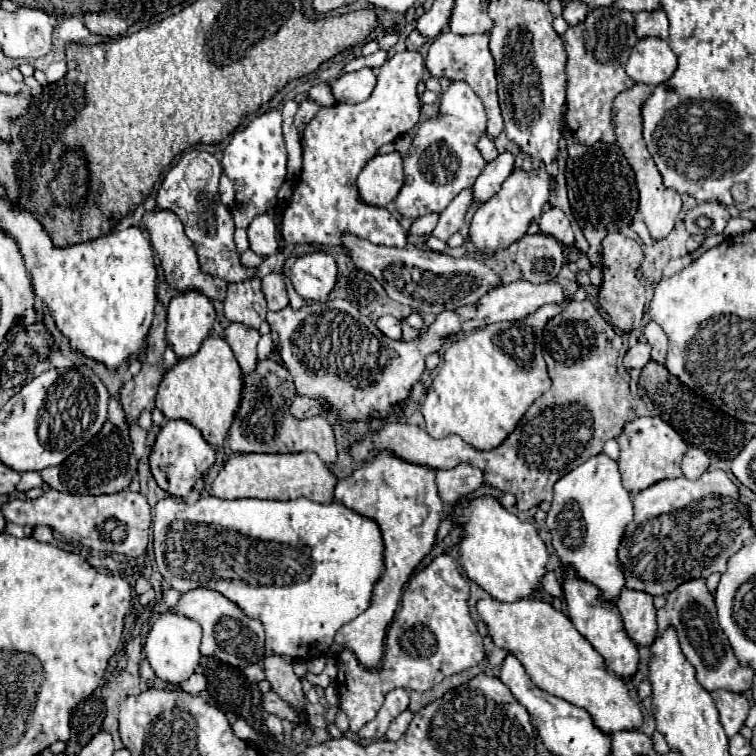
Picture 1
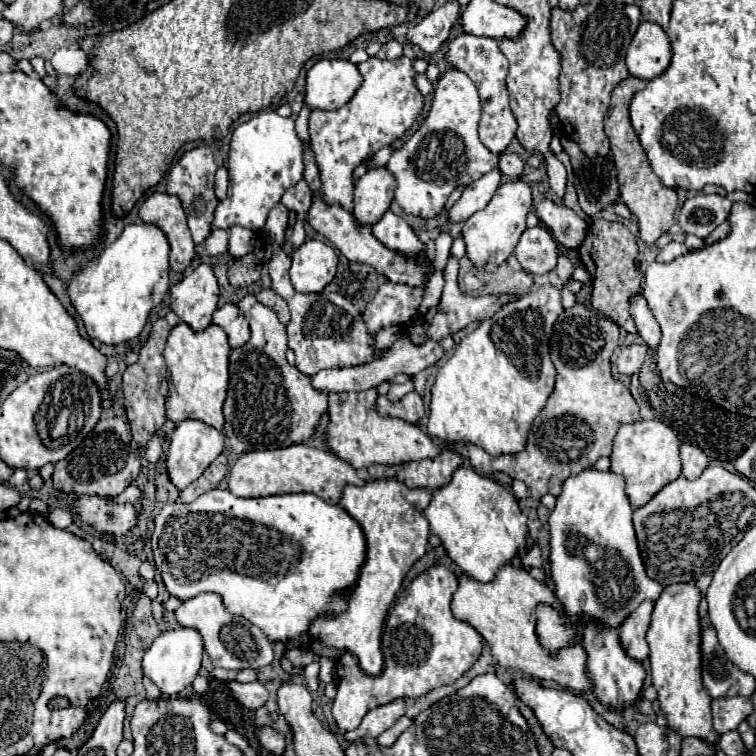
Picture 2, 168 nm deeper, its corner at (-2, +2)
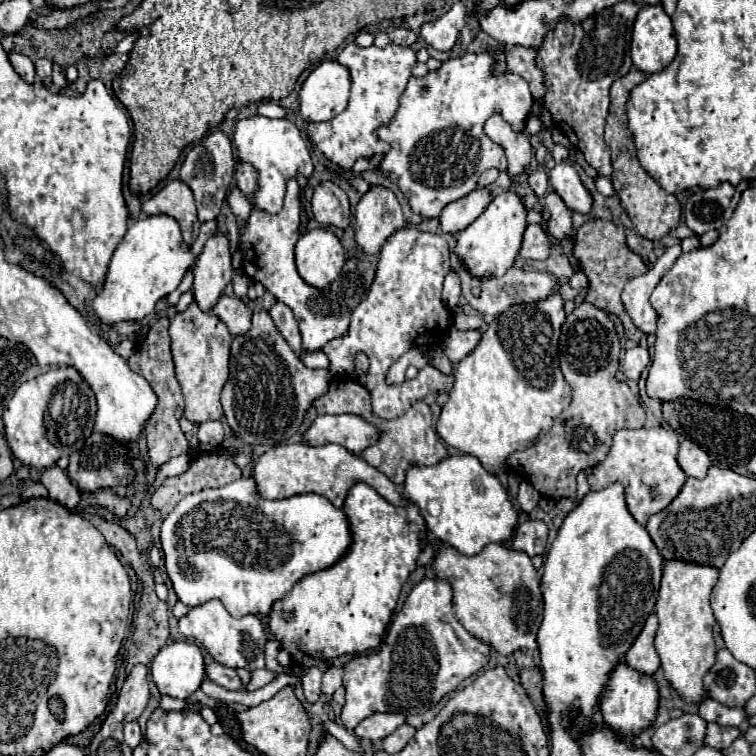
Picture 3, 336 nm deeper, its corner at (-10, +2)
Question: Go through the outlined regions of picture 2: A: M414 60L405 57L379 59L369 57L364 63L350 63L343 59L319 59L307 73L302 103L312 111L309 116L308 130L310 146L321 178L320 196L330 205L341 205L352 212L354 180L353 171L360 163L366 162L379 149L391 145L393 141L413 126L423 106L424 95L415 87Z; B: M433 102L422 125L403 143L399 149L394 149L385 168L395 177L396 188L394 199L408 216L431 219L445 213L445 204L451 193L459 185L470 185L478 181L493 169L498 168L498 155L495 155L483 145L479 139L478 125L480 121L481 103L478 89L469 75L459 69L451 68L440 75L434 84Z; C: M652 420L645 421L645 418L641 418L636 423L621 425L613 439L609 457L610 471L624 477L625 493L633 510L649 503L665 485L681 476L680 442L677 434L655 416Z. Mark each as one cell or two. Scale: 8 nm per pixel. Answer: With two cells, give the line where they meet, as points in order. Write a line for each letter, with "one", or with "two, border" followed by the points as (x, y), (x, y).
A: two, border (356, 65), (361, 79), (350, 99), (335, 110), (316, 110), (312, 112)
B: one
C: one

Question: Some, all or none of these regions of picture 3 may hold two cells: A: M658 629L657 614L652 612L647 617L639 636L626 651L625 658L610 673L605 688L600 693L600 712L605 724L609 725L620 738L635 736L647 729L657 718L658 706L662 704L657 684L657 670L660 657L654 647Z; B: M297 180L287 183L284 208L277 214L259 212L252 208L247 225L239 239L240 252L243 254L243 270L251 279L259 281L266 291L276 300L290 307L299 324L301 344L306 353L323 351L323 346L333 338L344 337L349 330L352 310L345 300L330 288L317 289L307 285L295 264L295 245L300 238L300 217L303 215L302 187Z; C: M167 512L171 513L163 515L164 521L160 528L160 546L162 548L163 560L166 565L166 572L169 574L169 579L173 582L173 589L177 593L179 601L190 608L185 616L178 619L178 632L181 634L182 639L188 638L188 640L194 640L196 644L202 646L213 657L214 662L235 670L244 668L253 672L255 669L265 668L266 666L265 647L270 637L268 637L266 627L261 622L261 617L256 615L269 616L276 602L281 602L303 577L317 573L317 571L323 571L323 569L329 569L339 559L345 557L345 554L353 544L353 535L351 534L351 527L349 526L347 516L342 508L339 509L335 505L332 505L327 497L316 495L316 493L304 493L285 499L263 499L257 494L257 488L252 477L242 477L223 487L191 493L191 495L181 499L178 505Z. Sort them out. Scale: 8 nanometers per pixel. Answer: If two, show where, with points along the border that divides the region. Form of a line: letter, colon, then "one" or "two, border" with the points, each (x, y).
A: two, border (624, 659), (631, 667), (654, 676)
B: one
C: two, border (189, 607), (215, 598), (233, 616), (239, 617), (245, 614), (253, 614), (255, 616)

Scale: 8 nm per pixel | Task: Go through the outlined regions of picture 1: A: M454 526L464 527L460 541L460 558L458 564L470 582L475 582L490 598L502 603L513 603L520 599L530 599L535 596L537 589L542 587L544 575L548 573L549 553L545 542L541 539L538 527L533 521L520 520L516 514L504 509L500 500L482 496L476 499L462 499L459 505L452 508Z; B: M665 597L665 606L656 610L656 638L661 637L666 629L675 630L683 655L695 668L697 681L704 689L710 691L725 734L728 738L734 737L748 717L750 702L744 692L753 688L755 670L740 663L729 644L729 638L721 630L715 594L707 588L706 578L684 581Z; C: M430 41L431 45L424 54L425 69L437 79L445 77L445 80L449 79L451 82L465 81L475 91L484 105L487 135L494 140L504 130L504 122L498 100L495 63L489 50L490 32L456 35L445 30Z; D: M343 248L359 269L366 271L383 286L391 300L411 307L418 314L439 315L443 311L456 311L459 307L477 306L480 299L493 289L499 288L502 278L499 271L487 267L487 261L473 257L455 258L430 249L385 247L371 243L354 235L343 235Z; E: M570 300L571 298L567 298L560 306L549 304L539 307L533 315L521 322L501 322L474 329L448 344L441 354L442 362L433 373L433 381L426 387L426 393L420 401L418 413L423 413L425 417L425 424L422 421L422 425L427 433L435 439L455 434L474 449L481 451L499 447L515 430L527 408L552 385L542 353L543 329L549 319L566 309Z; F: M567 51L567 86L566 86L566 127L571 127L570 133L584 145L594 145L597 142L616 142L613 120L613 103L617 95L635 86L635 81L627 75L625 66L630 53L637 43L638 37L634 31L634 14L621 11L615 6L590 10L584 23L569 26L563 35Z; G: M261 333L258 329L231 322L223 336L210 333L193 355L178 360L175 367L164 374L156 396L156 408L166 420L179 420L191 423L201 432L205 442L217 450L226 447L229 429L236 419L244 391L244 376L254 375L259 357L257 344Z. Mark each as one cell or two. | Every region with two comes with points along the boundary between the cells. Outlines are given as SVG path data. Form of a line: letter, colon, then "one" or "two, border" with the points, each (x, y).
A: one
B: two, border (710, 691), (724, 688), (743, 693)
C: one
D: one
E: one
F: one
G: two, border (223, 335), (236, 356), (236, 360), (244, 375)

